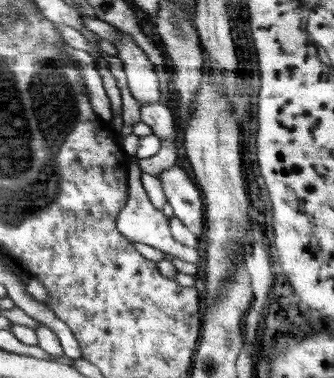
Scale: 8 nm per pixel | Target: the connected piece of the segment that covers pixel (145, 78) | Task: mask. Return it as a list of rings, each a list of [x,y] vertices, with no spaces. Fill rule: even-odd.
[[[122,32],[120,42],[114,44],[118,49],[117,57],[123,62],[128,88],[138,103],[152,104],[161,98],[160,82],[154,64],[142,52],[142,48]]]

